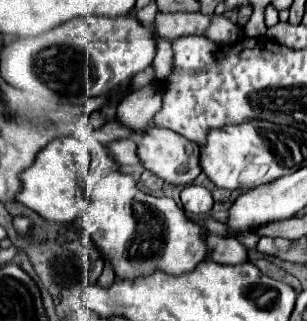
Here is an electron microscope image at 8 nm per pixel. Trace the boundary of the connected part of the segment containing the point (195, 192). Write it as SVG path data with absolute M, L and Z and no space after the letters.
M197 184L185 186L181 190L181 202L183 202L183 208L193 216L207 214L211 210L211 206L213 206L211 192L207 188L203 188L203 186L197 186Z

